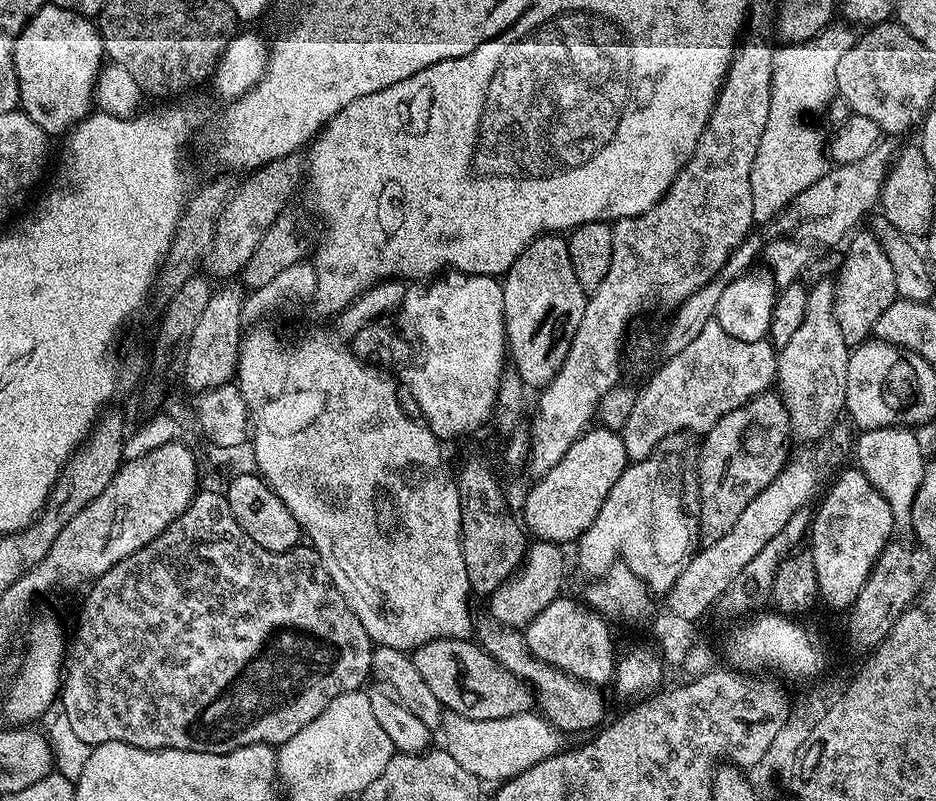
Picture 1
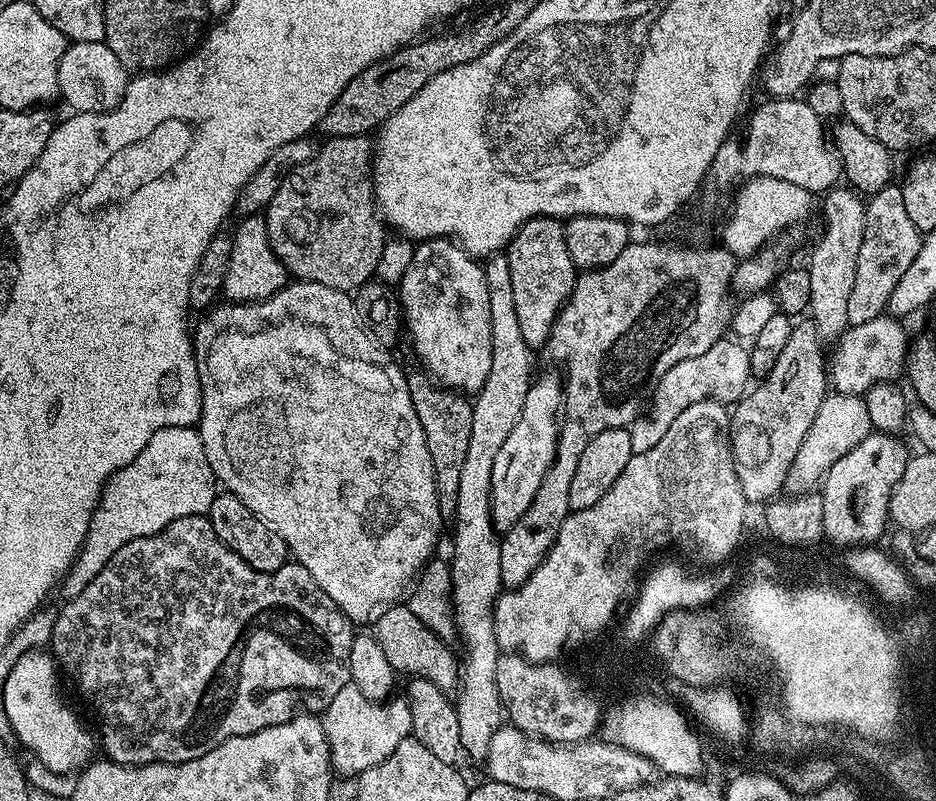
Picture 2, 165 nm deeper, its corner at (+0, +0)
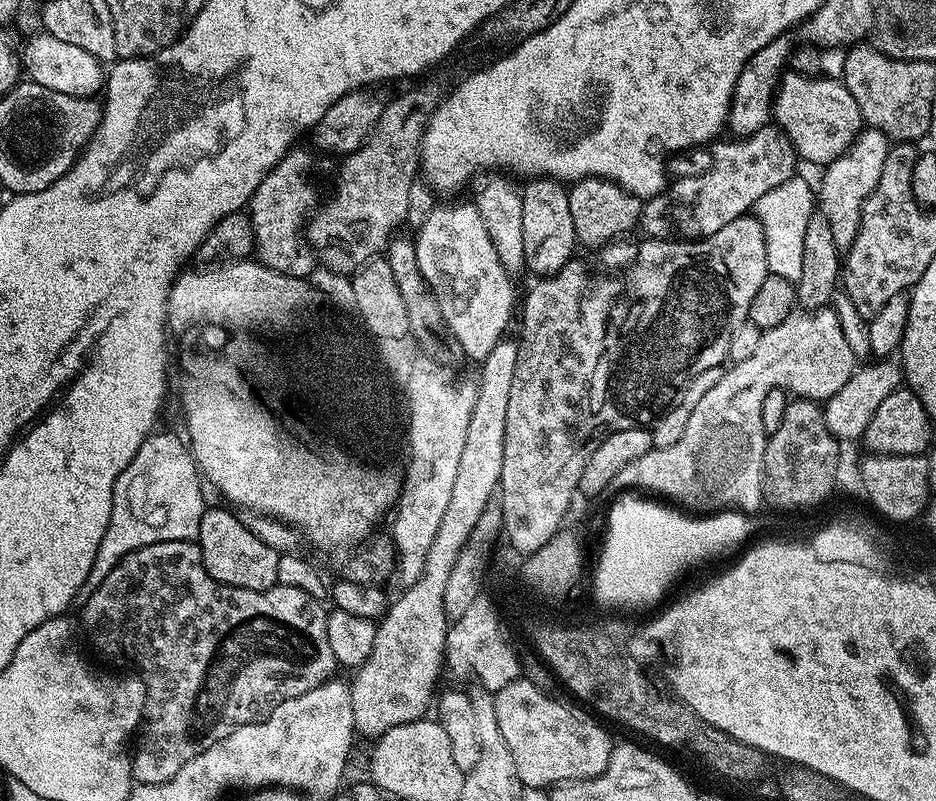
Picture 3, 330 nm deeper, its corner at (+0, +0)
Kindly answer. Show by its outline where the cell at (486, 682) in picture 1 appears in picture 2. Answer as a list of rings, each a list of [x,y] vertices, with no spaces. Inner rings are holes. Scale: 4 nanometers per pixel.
[[[397,602],[385,607],[375,617],[370,634],[382,646],[386,659],[397,674],[410,672],[410,676],[434,682],[442,691],[451,693],[460,683],[458,656],[451,652],[449,645],[440,640],[426,625],[422,624],[417,615],[412,614],[407,603]]]

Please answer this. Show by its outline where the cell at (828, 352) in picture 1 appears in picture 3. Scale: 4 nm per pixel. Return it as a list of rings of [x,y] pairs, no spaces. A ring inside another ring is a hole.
[[[864,126],[857,133],[855,142],[823,169],[820,188],[818,184],[818,212],[826,218],[826,222],[830,222],[830,234],[834,234],[834,246],[839,250],[849,248],[858,234],[862,206],[866,198],[870,198],[874,186],[878,186],[878,177],[882,174],[889,147],[886,134],[877,128]]]

